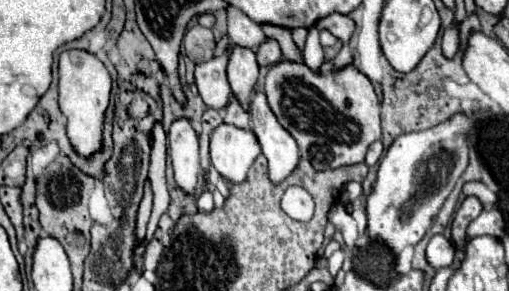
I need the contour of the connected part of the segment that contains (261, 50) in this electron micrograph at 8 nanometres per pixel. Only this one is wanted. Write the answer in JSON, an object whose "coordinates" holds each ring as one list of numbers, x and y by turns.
{"coordinates":[[266,38,266,42,262,42,256,48,256,56,258,56,258,64,260,66,272,66,282,58,280,44,274,38]]}

